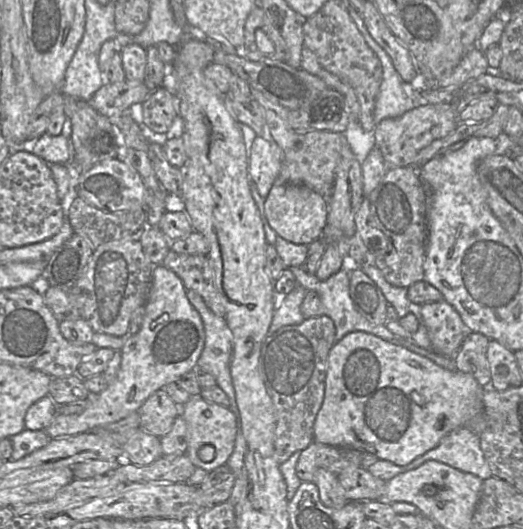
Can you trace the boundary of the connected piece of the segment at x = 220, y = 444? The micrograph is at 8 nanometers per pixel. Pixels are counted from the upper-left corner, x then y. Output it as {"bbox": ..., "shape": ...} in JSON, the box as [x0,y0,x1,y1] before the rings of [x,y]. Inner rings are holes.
{"bbox":[181,395,237,472],"shape":[[[199,395],[191,396],[187,403],[181,407],[181,416],[185,419],[188,428],[188,445],[186,455],[195,467],[210,472],[227,463],[230,458],[237,437],[237,422],[235,414],[225,406],[205,401]],[[204,444],[215,447],[216,455],[212,461],[202,461],[198,451]]]}

